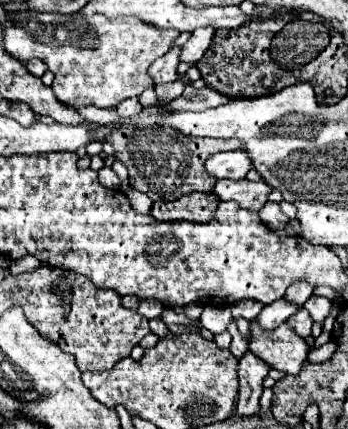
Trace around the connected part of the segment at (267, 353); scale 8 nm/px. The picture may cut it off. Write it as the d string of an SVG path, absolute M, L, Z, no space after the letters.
M251 323L249 349L269 367L285 375L297 375L311 351L307 341L295 335L287 323L279 325L273 331L263 331Z

